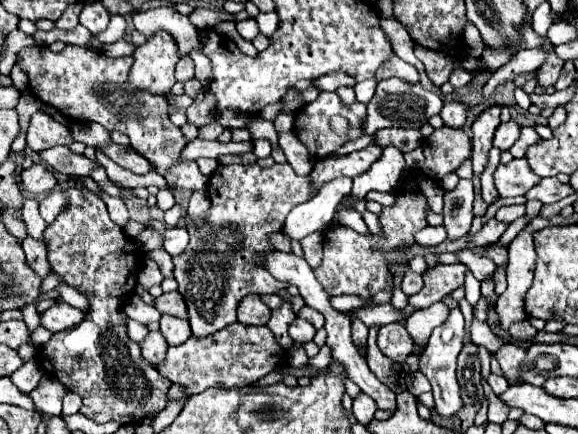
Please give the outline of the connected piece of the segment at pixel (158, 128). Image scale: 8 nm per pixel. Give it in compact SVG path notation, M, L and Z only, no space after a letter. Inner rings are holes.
M70 44L62 52L52 52L48 46L24 48L20 52L20 58L18 58L18 64L26 70L26 74L30 78L32 94L36 98L40 98L44 104L50 104L52 108L56 108L58 112L62 112L66 118L70 118L74 122L80 122L80 120L82 122L96 122L96 124L102 124L108 132L118 130L118 132L126 134L130 138L130 148L136 150L138 154L142 154L150 162L152 170L166 178L166 186L170 190L206 190L208 176L204 176L198 170L196 160L182 160L180 158L180 152L184 150L188 140L182 134L182 130L178 126L174 126L168 118L168 98L158 96L158 94L150 94L148 90L134 88L128 82L128 72L132 68L132 62L134 62L132 56L110 58L102 50L80 48L80 46L70 46Z

